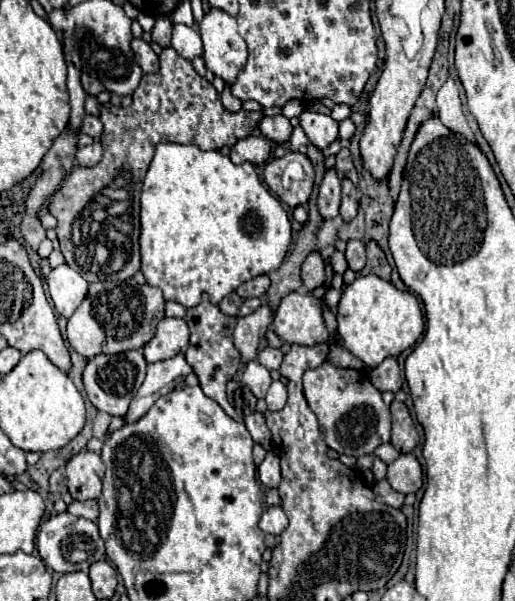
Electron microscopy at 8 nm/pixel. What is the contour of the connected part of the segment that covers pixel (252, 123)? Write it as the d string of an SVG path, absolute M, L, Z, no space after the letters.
M172 48L162 50L160 70L156 74L144 74L132 96L134 102L128 108L114 106L110 102L102 106L102 160L92 168L74 168L62 182L60 190L56 190L56 194L52 194L52 198L48 200L48 212L58 220L54 230L60 240L60 252L64 254L66 264L72 266L76 272L80 272L80 268L74 260L74 244L70 242L70 230L74 218L94 194L110 186L116 178L122 178L132 182L132 196L134 200L138 200L144 174L152 162L154 148L158 142L196 144L202 150L220 150L222 146L234 146L240 138L250 136L262 118L260 112L226 110L216 88L206 78L200 78L192 68L190 60L182 58Z

